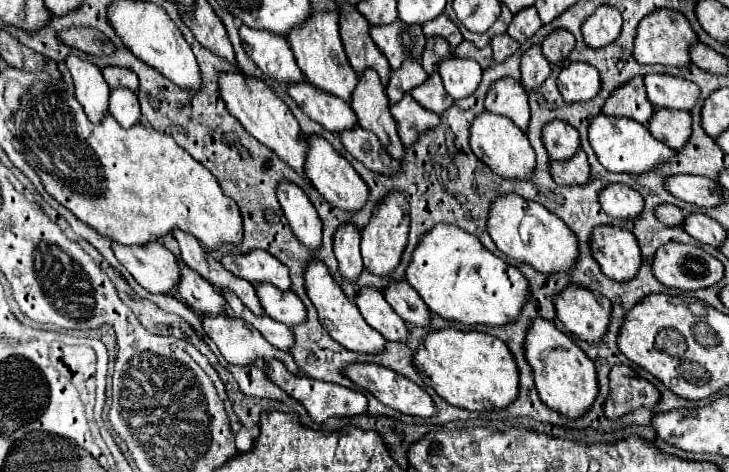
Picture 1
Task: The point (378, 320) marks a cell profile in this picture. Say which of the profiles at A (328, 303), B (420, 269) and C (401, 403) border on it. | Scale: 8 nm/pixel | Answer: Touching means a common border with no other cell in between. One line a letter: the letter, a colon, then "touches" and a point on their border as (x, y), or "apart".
A: touches (369, 323)
B: apart
C: apart

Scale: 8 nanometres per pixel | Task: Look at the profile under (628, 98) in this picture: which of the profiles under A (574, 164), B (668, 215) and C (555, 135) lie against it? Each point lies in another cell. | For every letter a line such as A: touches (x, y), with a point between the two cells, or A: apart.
A: apart
B: apart
C: apart

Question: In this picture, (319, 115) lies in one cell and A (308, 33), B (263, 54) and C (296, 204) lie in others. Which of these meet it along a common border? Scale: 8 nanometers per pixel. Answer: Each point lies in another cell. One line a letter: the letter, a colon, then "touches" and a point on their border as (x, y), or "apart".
A: touches (327, 91)
B: touches (295, 82)
C: apart

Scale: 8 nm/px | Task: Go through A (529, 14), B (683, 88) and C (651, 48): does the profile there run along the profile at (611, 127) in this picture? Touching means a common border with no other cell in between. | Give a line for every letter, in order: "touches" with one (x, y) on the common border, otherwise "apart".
A: apart
B: apart
C: apart

